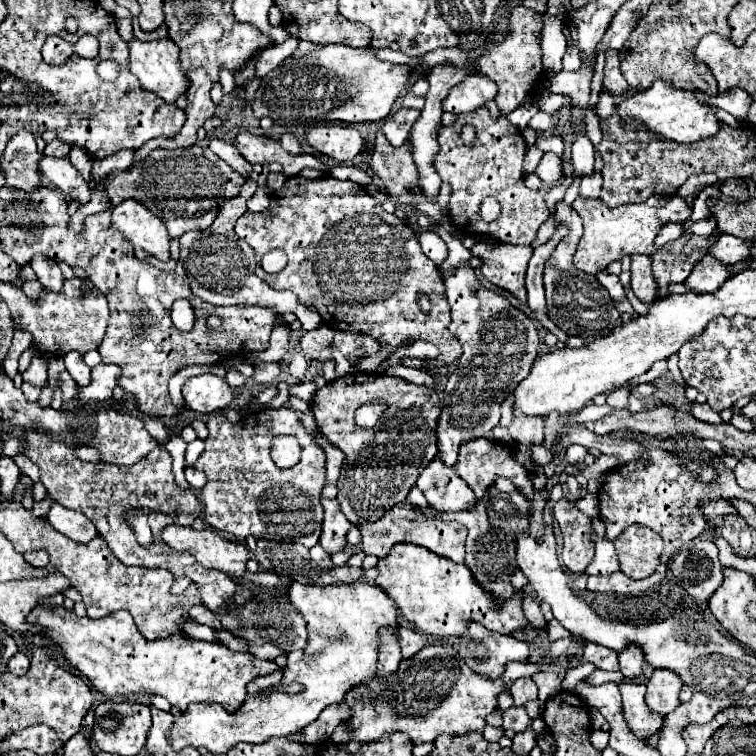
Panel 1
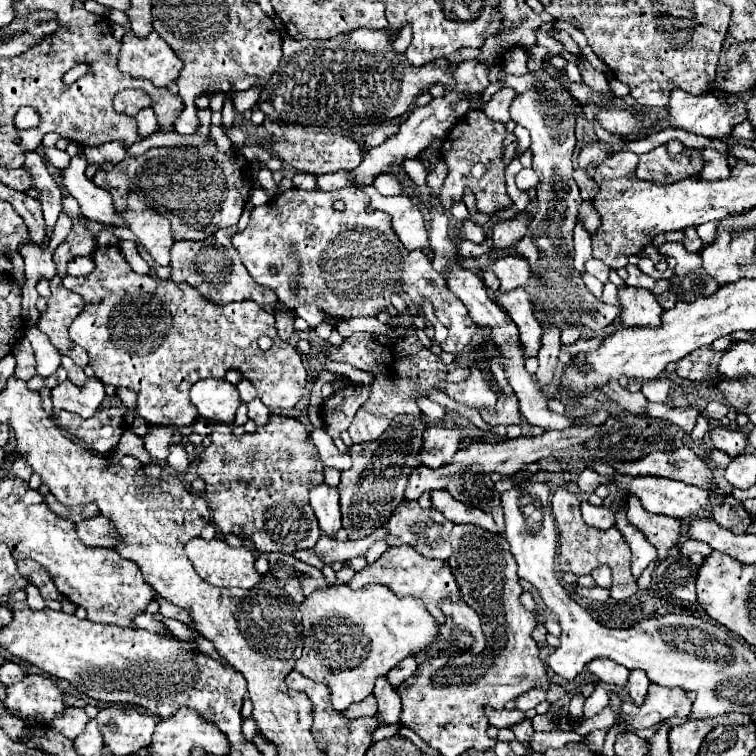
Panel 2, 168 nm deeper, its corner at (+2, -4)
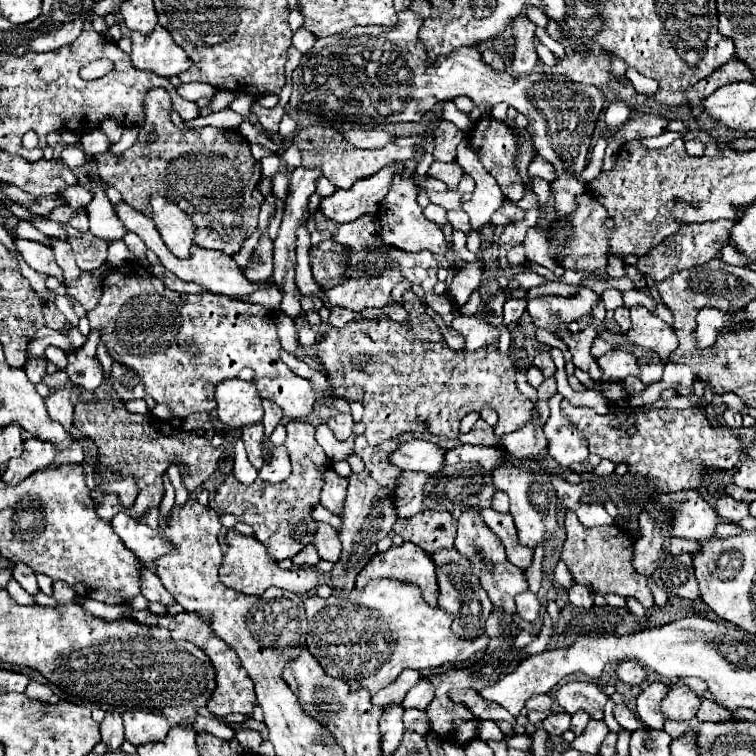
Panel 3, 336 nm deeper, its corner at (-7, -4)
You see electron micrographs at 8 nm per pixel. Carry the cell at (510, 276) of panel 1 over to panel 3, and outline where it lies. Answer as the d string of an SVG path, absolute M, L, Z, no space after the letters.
M537 350L535 354L535 360L533 364L543 372L543 378L549 378L549 376L555 376L555 362L551 360L551 354L547 350Z

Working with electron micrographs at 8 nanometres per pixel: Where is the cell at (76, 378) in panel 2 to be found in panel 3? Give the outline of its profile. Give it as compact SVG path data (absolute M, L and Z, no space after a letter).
M91 331L85 346L77 352L67 354L67 368L69 380L75 386L83 386L85 390L93 392L103 382L103 368L95 362L95 353L99 344L99 331Z

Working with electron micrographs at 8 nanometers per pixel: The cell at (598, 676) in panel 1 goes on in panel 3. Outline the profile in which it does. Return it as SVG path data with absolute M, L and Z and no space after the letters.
M577 712L571 718L571 732L575 732L575 736L579 736L587 724L589 724L589 716L585 712Z

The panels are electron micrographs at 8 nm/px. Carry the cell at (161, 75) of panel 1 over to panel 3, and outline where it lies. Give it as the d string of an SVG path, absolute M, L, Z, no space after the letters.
M157 26L151 34L143 36L139 32L131 32L133 52L131 60L135 68L155 72L159 76L177 76L191 66L185 50L175 44L175 40L165 32L165 28Z

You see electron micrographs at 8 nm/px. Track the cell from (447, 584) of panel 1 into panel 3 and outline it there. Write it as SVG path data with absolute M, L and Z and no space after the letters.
M411 542L391 546L387 552L377 552L357 574L355 588L363 588L369 578L397 578L413 582L421 588L425 602L437 606L435 564L431 556L427 556L419 546Z

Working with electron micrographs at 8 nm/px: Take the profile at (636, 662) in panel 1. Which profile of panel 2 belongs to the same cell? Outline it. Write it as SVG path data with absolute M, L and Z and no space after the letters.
M632 670L630 672L630 678L628 678L628 684L626 684L626 690L630 694L630 698L636 702L636 704L642 704L644 696L646 696L646 690L648 690L648 678L644 676L642 670Z

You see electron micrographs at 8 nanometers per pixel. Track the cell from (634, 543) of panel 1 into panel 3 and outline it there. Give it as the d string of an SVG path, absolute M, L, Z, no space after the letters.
M567 510L565 518L565 528L567 528L567 538L561 550L561 558L567 564L569 572L573 574L573 580L583 586L591 586L593 592L599 594L619 594L625 598L635 598L643 604L643 608L653 606L653 594L649 590L649 578L641 576L633 570L631 566L631 556L633 556L633 538L625 534L625 530L617 526L605 526L605 528L585 528L579 520L577 514Z

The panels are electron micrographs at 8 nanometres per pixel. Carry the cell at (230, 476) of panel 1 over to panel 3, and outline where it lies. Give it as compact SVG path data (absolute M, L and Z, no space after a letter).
M289 422L287 426L287 440L285 446L289 448L293 472L287 482L283 484L267 484L257 480L251 486L245 486L235 480L233 474L221 484L215 492L215 504L223 514L233 514L241 522L253 527L254 537L269 550L273 560L293 558L303 546L311 544L313 534L317 530L315 520L311 518L311 508L319 502L319 492L323 486L323 470L329 466L329 460L323 448L315 440L315 426L307 422Z

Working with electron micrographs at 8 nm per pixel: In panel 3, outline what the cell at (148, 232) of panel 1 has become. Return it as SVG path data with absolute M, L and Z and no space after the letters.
M153 194L151 196L151 206L153 206L153 222L165 240L167 248L177 256L177 258L189 258L189 250L193 246L193 220L173 202L167 198Z

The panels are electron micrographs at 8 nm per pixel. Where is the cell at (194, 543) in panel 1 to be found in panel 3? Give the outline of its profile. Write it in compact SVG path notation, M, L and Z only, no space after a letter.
M229 530L227 534L229 542L229 552L223 556L223 564L219 570L219 580L243 594L253 594L253 596L263 596L263 592L271 586L291 590L295 594L307 594L315 586L319 586L319 574L313 568L291 568L291 570L281 570L277 562L265 552L265 546L259 540L253 540L253 536L243 536L237 534L235 530Z

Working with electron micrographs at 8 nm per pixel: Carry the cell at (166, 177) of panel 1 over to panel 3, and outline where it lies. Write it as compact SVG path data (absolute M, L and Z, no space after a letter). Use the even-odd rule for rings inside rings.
M151 90L145 100L145 122L153 125L153 129L139 131L135 144L141 147L132 147L133 155L126 150L123 154L103 152L101 156L95 156L97 172L103 182L121 192L129 206L139 208L149 217L152 216L151 194L157 192L169 198L191 214L197 226L197 246L235 256L243 248L243 242L257 230L259 202L251 196L251 192L261 180L261 164L251 156L247 140L237 130L213 126L201 130L179 130L169 120L169 110L171 100L167 90ZM152 132L156 135L154 140L149 137Z

